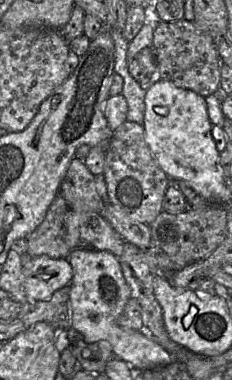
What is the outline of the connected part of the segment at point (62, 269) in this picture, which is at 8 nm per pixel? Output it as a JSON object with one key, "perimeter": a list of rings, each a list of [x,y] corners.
{"perimeter":[[[39,255],[22,265],[23,288],[28,300],[48,299],[55,291],[70,284],[73,269],[67,258]]]}

